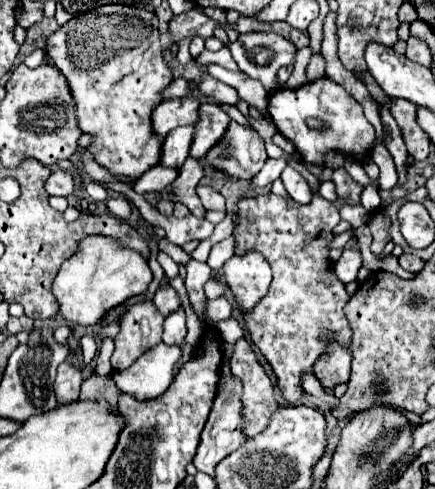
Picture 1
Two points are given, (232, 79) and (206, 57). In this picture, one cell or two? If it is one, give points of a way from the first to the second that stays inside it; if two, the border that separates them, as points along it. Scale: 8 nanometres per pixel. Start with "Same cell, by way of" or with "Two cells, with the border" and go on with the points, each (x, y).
Two cells, with the border (206, 67), (208, 64), (219, 64), (220, 66), (222, 66), (222, 68), (227, 68), (228, 70), (230, 70), (230, 72), (241, 73)

